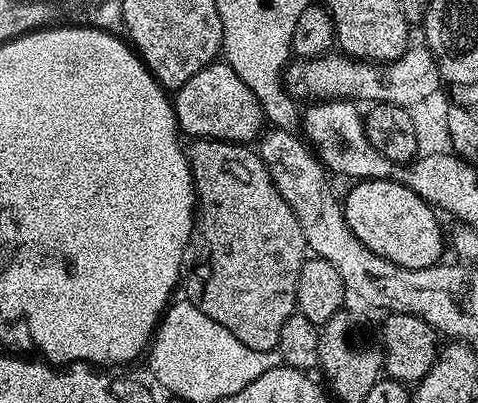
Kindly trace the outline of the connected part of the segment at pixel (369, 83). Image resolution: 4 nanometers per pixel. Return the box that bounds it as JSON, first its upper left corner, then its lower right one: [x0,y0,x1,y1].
[284,44,443,108]

